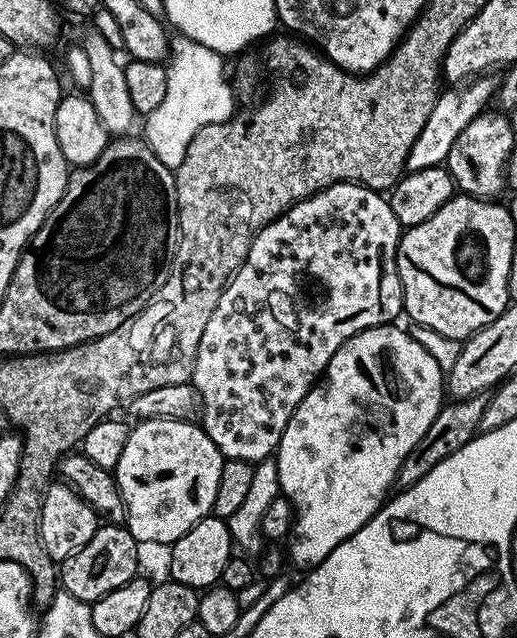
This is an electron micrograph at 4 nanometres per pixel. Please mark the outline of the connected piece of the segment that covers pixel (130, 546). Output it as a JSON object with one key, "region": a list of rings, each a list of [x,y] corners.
{"region":[[[97,526],[94,537],[82,545],[70,558],[63,560],[58,567],[59,586],[83,603],[93,604],[96,600],[106,597],[114,589],[126,585],[131,579],[137,578],[136,566],[140,563],[141,548],[136,538],[128,532],[127,526]]]}

